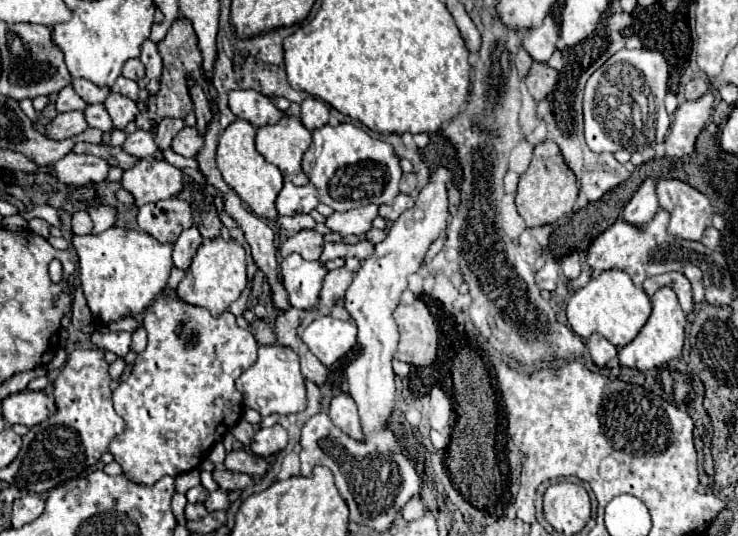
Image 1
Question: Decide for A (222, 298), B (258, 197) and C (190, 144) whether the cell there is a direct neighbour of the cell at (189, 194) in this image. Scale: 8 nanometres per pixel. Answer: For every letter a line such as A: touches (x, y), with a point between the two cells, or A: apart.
A: touches (211, 238)
B: apart
C: apart

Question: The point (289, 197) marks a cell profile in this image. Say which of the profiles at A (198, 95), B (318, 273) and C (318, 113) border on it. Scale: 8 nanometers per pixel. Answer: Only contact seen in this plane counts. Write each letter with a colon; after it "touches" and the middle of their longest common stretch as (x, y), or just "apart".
A: apart
B: apart
C: apart

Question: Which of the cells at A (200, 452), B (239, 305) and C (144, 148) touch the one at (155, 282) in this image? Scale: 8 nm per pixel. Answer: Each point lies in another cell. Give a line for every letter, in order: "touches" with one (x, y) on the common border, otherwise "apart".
A: touches (150, 304)
B: apart
C: apart

